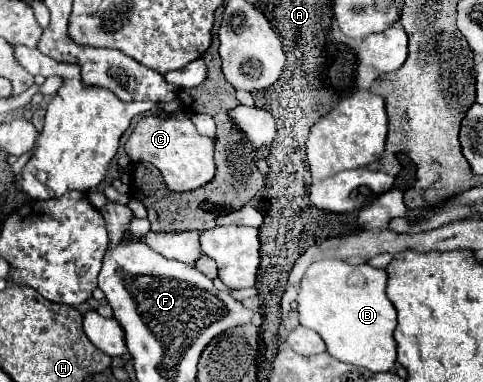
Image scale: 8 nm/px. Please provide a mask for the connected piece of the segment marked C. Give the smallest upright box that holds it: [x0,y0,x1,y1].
[125,112,215,192]

